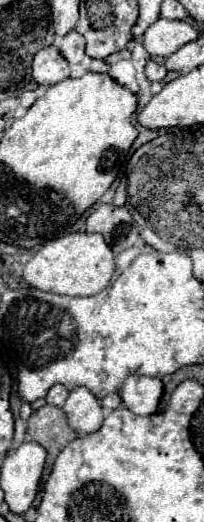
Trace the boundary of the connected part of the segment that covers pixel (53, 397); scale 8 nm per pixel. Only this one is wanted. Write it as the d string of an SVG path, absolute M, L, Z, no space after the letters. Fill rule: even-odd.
M53 385L53 387L49 389L45 401L47 401L49 405L57 405L57 407L61 407L61 405L65 403L67 395L69 395L69 391L67 391L63 385Z

